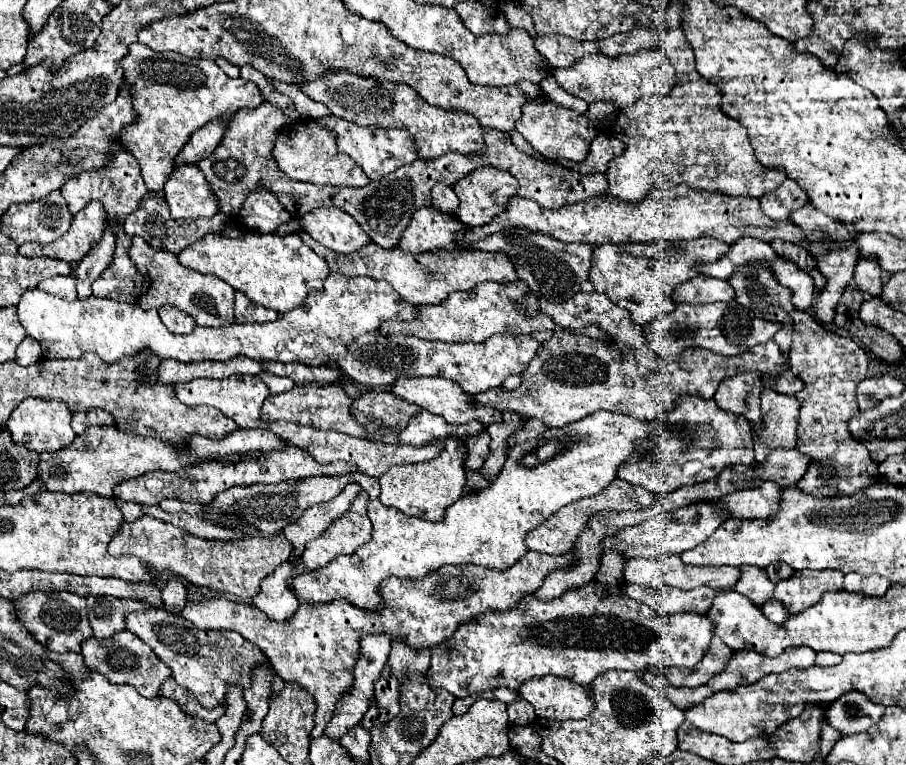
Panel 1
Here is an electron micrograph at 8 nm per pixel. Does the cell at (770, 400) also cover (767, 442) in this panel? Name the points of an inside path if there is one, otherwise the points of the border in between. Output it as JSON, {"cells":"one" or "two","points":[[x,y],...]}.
{"cells":"one","points":[[773,412]]}

